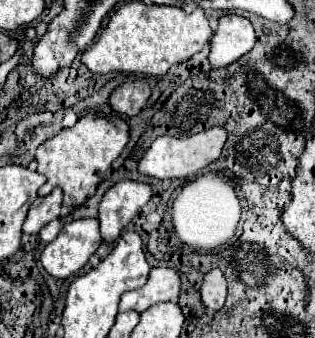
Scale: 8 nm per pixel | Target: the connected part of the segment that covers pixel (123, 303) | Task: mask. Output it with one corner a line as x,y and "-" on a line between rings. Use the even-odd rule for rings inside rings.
155,267
149,273
149,279
143,287
133,289
121,295
119,311
137,311
143,313
151,305
171,301
177,303
179,297
179,273
171,267

